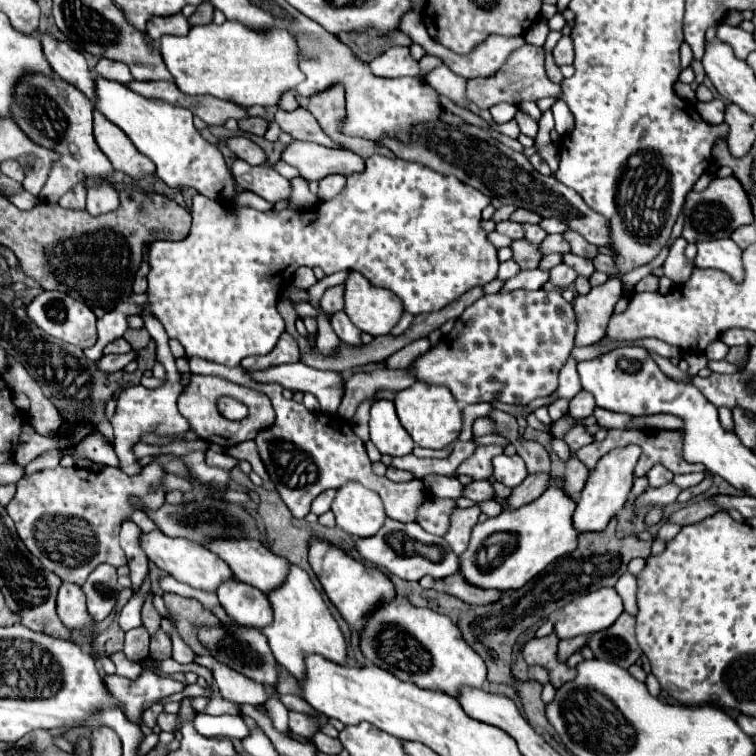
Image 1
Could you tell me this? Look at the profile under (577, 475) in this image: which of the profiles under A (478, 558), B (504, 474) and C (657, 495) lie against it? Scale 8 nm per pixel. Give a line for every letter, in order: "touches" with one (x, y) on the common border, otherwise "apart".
A: touches (568, 493)
B: apart
C: apart

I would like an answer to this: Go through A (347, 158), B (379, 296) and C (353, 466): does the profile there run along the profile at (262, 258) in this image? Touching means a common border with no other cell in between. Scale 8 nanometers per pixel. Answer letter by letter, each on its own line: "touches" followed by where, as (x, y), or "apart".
A: touches (358, 171)
B: touches (381, 287)
C: touches (213, 362)

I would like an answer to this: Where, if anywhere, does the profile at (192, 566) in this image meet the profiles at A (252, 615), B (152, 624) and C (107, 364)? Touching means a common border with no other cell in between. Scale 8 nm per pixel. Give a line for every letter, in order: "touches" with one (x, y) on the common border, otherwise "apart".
A: touches (223, 584)
B: apart
C: apart

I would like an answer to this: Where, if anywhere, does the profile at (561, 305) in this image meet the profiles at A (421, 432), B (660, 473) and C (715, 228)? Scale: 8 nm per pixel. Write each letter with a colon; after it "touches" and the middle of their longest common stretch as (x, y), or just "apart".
A: touches (439, 385)
B: apart
C: apart

